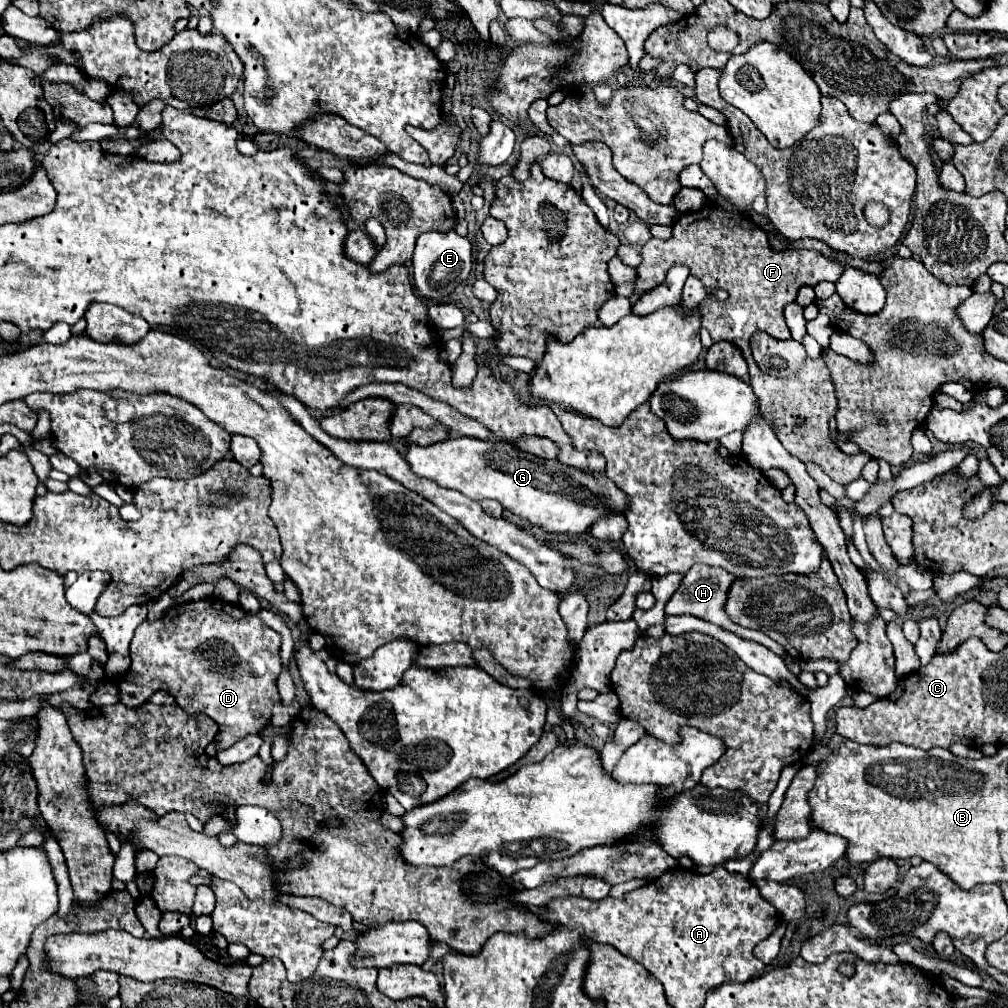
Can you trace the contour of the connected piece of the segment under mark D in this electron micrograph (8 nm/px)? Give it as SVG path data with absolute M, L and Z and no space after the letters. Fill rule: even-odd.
M215 596L199 602L175 604L157 622L143 622L131 640L131 668L119 682L119 698L127 708L139 708L157 690L167 690L189 714L207 714L219 724L217 750L225 750L247 734L261 734L271 724L271 710L279 704L277 676L281 674L277 634L237 604L223 604ZM261 656L263 672L251 670L251 658Z

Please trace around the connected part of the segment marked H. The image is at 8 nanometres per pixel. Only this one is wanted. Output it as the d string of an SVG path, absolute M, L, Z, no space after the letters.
M695 564L689 572L687 572L687 578L681 580L681 586L679 590L669 598L667 606L665 606L665 616L675 616L675 614L693 614L693 616L699 616L703 620L709 620L713 624L719 624L731 632L739 632L739 636L747 638L747 640L753 640L753 642L759 642L763 646L767 646L769 650L773 650L777 656L785 656L785 648L781 644L777 644L775 640L771 640L767 634L763 632L757 632L757 630L747 630L747 628L741 628L739 624L733 624L723 606L725 606L725 598L727 598L727 590L729 586L735 582L735 576L729 574L727 570L723 568L713 568L713 566L705 566L705 564Z

